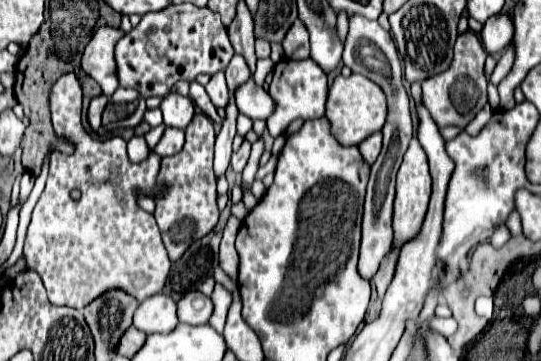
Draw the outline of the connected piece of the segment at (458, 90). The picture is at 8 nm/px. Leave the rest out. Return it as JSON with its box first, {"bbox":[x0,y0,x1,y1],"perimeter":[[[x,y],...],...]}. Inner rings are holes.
{"bbox":[422,31,488,129],"perimeter":[[[466,31],[464,35],[460,35],[456,39],[454,57],[452,57],[450,67],[446,71],[422,81],[424,105],[430,111],[430,115],[438,127],[458,125],[464,129],[468,125],[468,121],[488,103],[488,95],[486,95],[488,81],[484,77],[484,59],[486,57],[488,57],[488,53],[482,49],[480,39],[472,31]]]}

